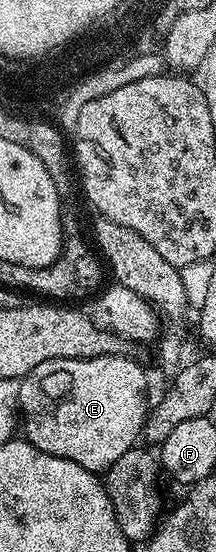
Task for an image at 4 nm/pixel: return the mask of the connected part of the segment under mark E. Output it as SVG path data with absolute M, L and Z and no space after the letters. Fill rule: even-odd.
M125 354L101 355L95 359L49 359L36 365L34 371L21 376L18 385L20 423L26 432L24 438L36 449L52 457L76 461L84 469L104 473L128 449L143 438L143 427L148 414L146 405L146 371Z

